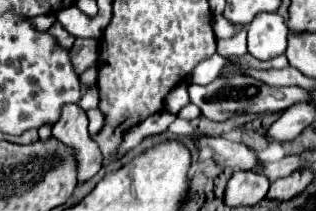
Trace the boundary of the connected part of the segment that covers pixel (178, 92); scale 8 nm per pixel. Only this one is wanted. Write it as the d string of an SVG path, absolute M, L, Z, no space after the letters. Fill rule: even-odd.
M181 82L181 84L177 84L177 86L167 94L167 98L165 98L165 110L177 116L177 112L179 112L187 102L189 102L187 82Z

